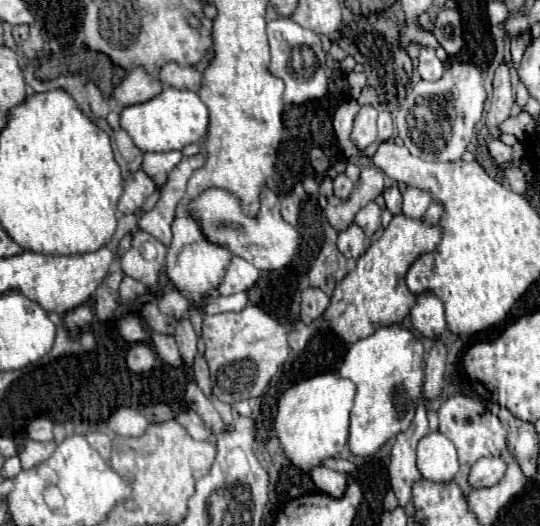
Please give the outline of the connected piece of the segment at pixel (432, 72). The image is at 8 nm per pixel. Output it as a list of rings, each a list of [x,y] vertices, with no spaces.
[[[424,48],[420,50],[420,62],[418,62],[418,72],[424,80],[438,80],[444,74],[446,66],[438,60],[434,50]]]

